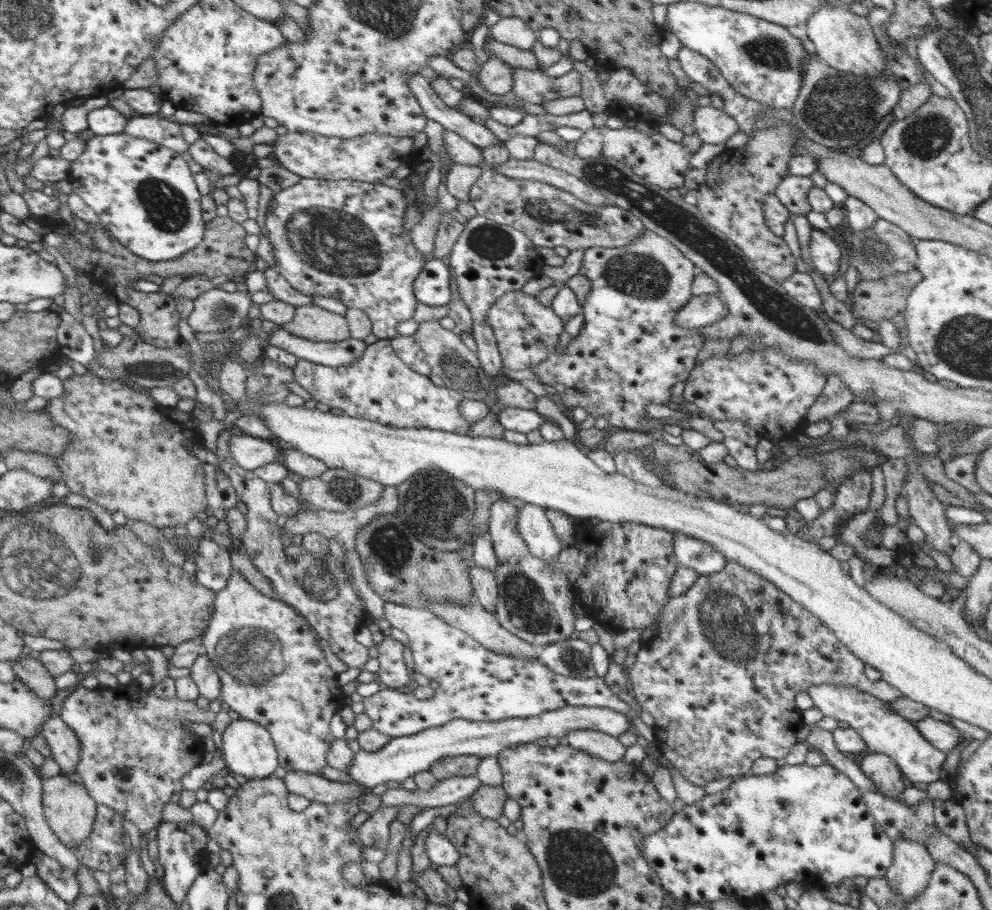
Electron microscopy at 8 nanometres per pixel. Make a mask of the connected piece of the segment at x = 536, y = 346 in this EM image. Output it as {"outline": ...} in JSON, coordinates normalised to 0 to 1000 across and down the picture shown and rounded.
{"outline":[[[526,319],[510,321],[498,331],[491,344],[491,355],[498,364],[507,402],[514,407],[528,407],[546,399],[546,395],[563,380],[570,354],[554,337],[542,332],[540,325],[528,323]]]}

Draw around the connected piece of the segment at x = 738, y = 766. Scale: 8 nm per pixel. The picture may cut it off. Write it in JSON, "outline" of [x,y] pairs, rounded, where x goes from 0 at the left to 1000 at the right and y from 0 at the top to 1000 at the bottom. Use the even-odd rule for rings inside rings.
{"outline":[[[733,616],[732,622],[726,629],[720,631],[704,632],[700,643],[685,655],[674,656],[671,664],[664,673],[663,696],[654,702],[647,704],[647,712],[641,718],[641,729],[631,738],[636,764],[641,771],[655,784],[661,792],[661,811],[658,813],[663,824],[673,835],[675,844],[679,844],[690,857],[710,866],[715,859],[730,855],[730,853],[750,854],[757,851],[757,842],[760,835],[768,832],[777,834],[791,833],[796,822],[804,815],[804,804],[811,799],[808,795],[807,780],[802,777],[801,768],[806,760],[814,760],[819,754],[829,752],[848,753],[860,755],[864,759],[873,760],[891,771],[898,771],[909,767],[910,764],[904,757],[898,756],[893,749],[886,747],[878,749],[872,743],[872,731],[858,718],[857,714],[844,699],[829,686],[823,676],[815,673],[813,668],[800,662],[796,655],[782,646],[775,637],[764,633],[755,624],[749,623],[740,616]]]}

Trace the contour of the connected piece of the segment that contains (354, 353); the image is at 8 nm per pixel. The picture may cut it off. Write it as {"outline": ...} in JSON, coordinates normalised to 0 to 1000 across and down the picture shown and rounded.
{"outline":[[[283,358],[271,366],[272,379],[288,385],[288,387],[296,389],[298,393],[329,402],[338,403],[357,399],[369,384],[367,375],[357,370],[351,370],[346,375],[317,376],[296,368],[284,362]]]}

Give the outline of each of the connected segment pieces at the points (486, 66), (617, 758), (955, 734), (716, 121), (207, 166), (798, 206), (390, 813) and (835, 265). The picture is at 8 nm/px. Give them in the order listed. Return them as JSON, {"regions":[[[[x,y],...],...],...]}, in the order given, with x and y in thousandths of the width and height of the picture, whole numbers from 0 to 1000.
{"regions":[[[[493,57],[492,66],[484,73],[482,89],[486,97],[498,105],[510,105],[516,99],[516,74]]],[[[594,801],[575,804],[569,811],[569,818],[618,840],[626,837],[632,822],[623,811]]],[[[931,789],[920,796],[923,803],[933,813],[954,829],[960,829],[964,816],[968,816],[970,805],[954,793],[942,791],[942,789]]],[[[718,115],[702,118],[699,133],[702,146],[708,156],[714,156],[714,158],[732,156],[736,149],[747,144],[746,137],[740,130],[736,130],[730,121]]],[[[204,149],[195,156],[191,156],[190,166],[200,184],[218,191],[220,196],[238,191],[236,178],[222,171],[204,153]]],[[[792,193],[783,203],[780,214],[798,238],[809,238],[818,232],[814,222],[814,214],[819,207],[821,204],[817,195]]],[[[380,889],[360,910],[365,929],[389,934],[393,926],[393,904],[399,901],[401,889]]],[[[820,254],[817,264],[817,278],[822,297],[838,307],[847,295],[849,277],[840,264],[831,255]]]]}

